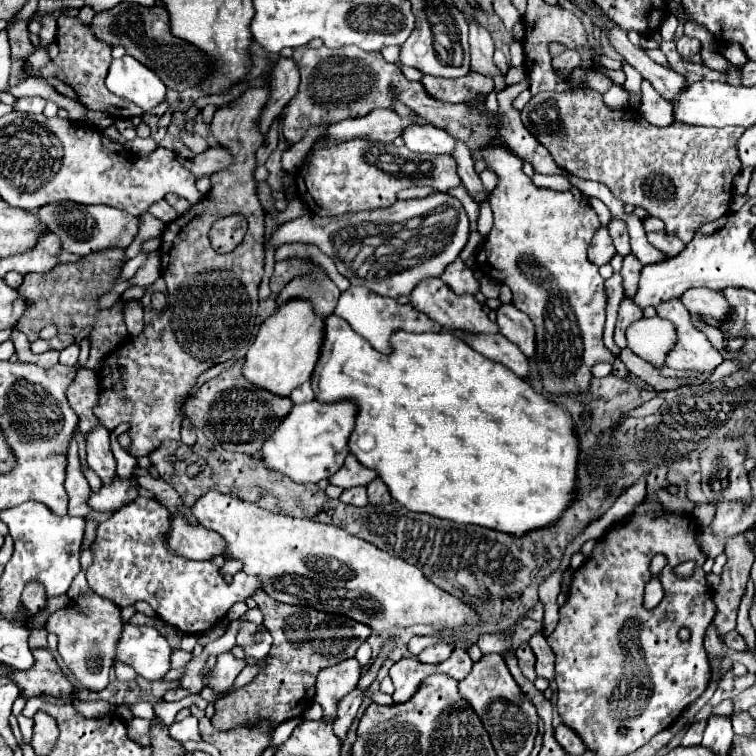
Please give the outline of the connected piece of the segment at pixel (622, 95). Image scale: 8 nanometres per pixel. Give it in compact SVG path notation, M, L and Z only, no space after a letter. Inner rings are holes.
M613 85L603 93L603 101L609 109L623 109L627 107L627 93L619 85Z

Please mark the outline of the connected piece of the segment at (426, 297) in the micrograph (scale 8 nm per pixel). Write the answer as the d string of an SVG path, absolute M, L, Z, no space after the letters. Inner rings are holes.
M441 277L423 279L415 287L415 291L409 293L409 301L415 309L429 315L433 321L437 321L439 325L445 325L447 329L463 329L463 331L473 331L473 333L497 333L497 325L487 317L487 313L479 305L479 301L469 293L455 295L453 289L447 289L447 285L443 283Z

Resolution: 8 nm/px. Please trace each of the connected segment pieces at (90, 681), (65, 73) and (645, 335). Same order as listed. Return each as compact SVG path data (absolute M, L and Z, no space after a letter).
M93 591L83 595L81 599L77 599L71 607L55 611L45 625L47 633L57 635L59 655L63 657L65 665L75 675L77 685L87 689L87 691L95 691L95 693L99 693L107 687L109 669L113 665L115 645L117 645L121 627L123 627L123 621L121 621L121 615L119 615L119 607L113 601L103 599Z
M61 15L57 19L57 45L61 49L59 57L49 61L49 65L39 75L43 75L61 95L71 97L89 109L105 111L105 113L113 115L115 119L121 119L121 117L129 119L129 117L139 115L137 105L133 105L131 101L127 101L123 97L115 97L115 93L111 93L105 87L107 69L113 61L113 57L111 57L113 47L107 45L105 41L97 41L95 33L91 33L91 27L81 25L75 17Z
M661 317L639 319L627 329L627 347L655 367L665 365L665 353L675 343L675 327Z

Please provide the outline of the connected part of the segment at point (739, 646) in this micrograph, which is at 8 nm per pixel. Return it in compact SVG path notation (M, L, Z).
M737 631L727 633L727 637L725 637L725 645L727 645L729 649L735 649L735 651L745 651L745 649L747 649L745 639L743 639Z

